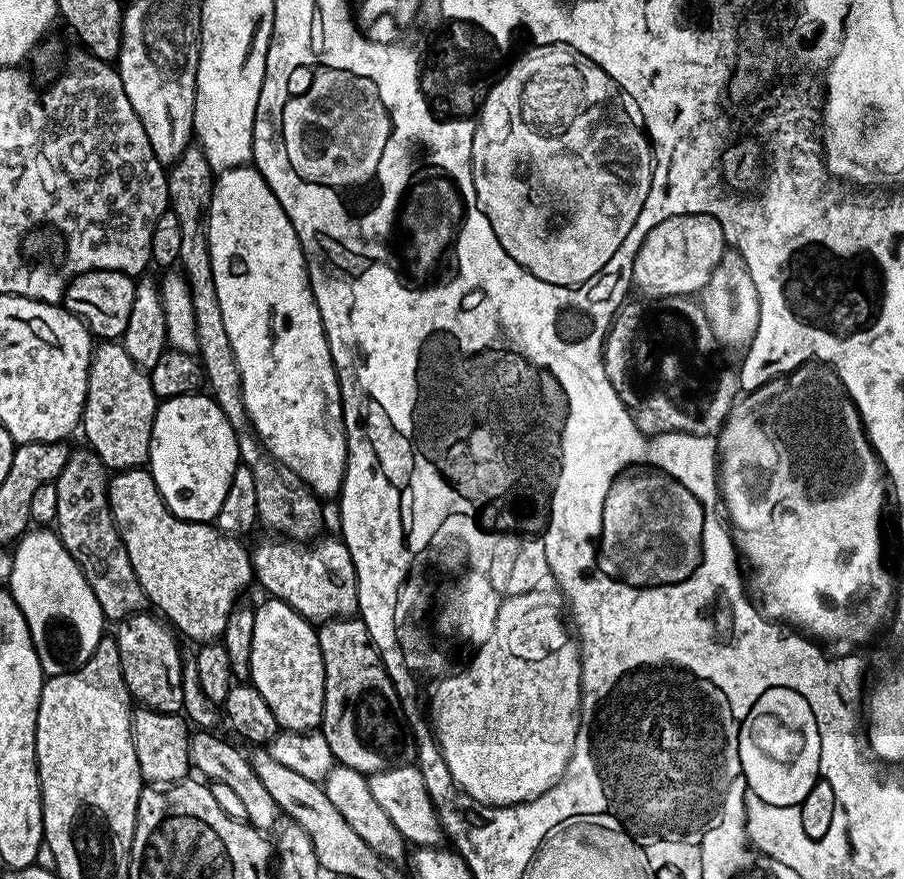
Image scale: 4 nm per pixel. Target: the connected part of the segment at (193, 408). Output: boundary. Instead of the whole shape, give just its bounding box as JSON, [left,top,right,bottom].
[146,395,241,524]

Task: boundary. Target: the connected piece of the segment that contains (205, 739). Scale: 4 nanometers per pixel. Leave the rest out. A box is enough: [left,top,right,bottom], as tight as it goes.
[191,730,282,830]

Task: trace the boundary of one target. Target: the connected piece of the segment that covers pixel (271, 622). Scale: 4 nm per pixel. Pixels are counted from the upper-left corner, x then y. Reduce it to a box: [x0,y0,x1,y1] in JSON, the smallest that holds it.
[250,598,324,732]

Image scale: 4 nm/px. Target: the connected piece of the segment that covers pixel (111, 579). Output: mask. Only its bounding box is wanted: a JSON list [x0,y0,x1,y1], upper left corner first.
[54,446,146,622]

